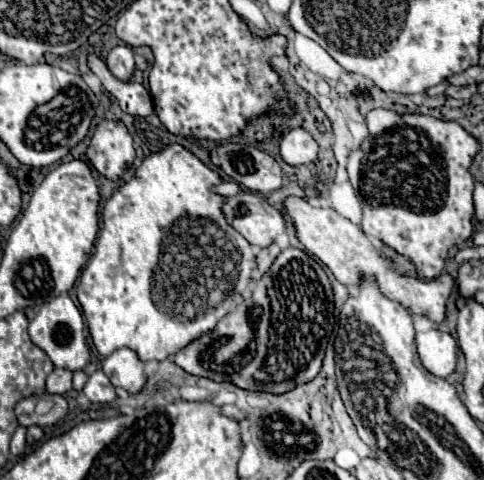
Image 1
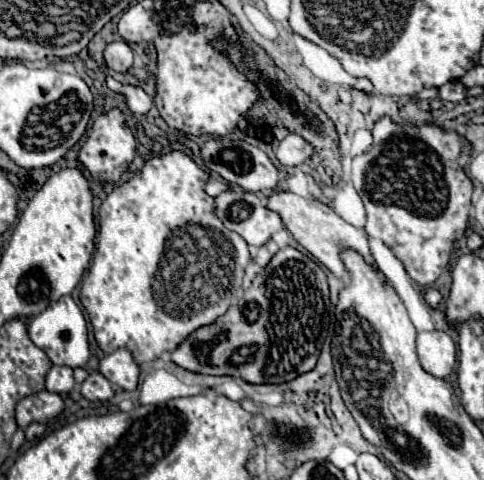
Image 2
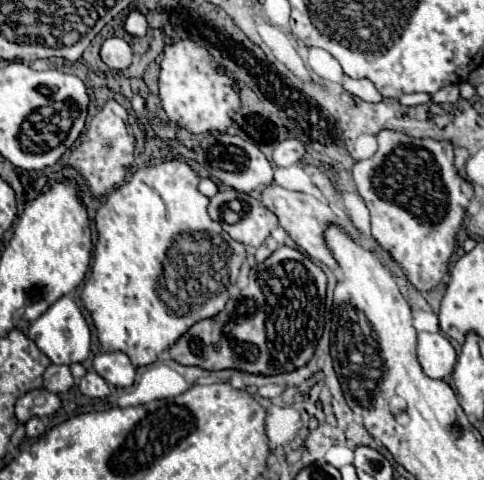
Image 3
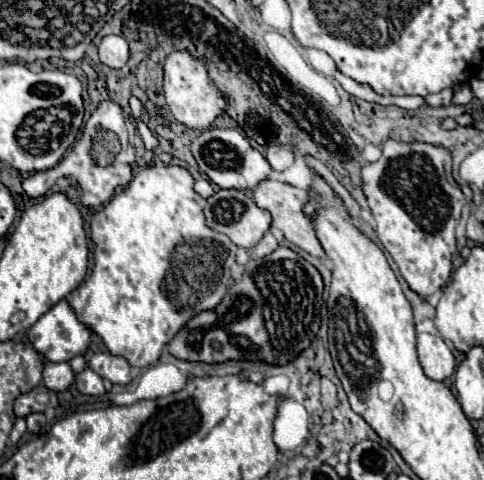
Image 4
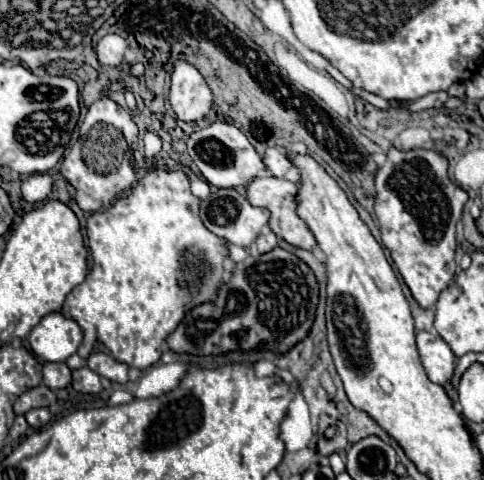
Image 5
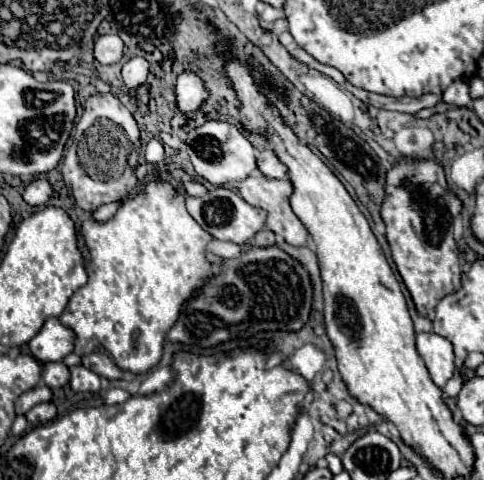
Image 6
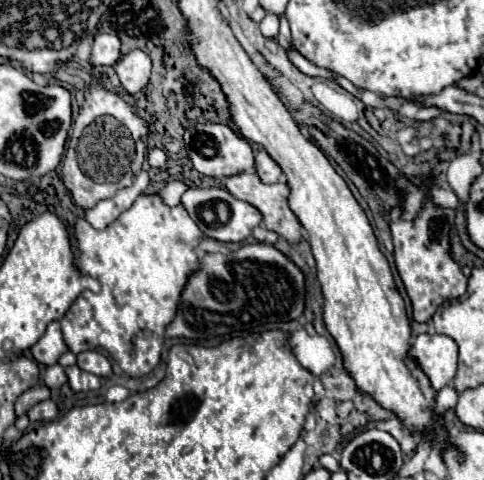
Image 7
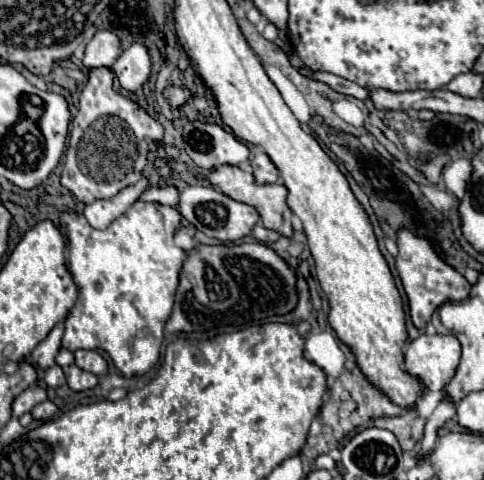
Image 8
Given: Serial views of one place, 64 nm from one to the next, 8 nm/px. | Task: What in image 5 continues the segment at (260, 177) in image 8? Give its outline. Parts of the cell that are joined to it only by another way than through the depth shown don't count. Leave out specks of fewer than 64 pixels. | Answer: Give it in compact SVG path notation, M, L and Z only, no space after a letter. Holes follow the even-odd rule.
M268 148L268 150L264 152L262 160L264 160L266 168L270 170L270 174L276 176L276 178L282 178L282 176L288 172L288 168L292 166L282 148Z

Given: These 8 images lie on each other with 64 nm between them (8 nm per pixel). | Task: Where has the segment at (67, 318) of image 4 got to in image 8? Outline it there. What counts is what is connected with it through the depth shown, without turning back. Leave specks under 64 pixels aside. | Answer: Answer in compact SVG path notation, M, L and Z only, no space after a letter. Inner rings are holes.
M58 322L52 328L52 332L34 348L34 352L32 352L32 364L34 366L40 366L42 370L54 366L54 358L56 358L56 352L60 348L62 334L64 334L64 322Z

